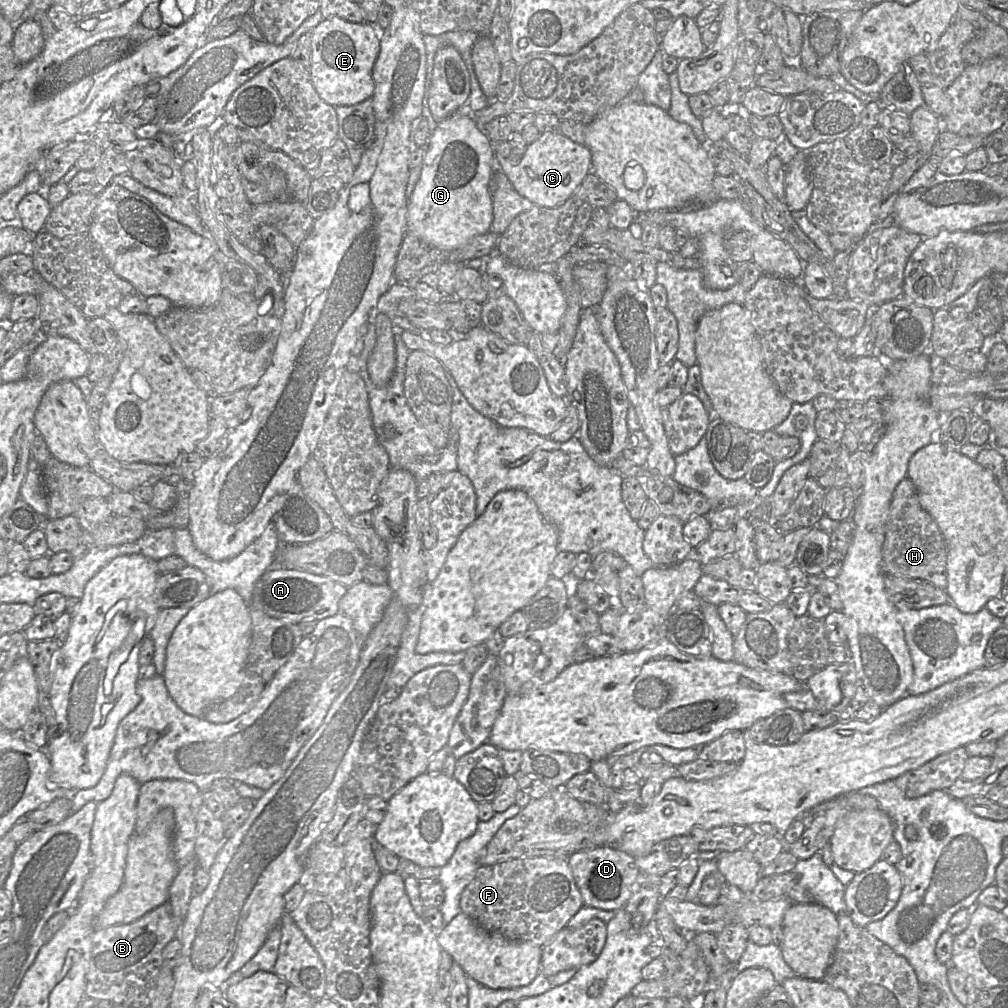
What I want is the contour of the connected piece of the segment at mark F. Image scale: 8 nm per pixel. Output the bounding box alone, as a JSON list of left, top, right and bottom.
[460,856,583,948]

